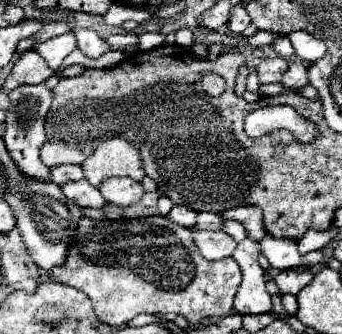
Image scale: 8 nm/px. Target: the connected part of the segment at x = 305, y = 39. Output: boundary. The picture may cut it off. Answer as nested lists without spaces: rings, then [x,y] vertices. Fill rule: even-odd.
[[[294,31],[288,35],[288,39],[292,41],[296,57],[302,59],[304,63],[314,63],[326,53],[326,45],[306,31]]]

